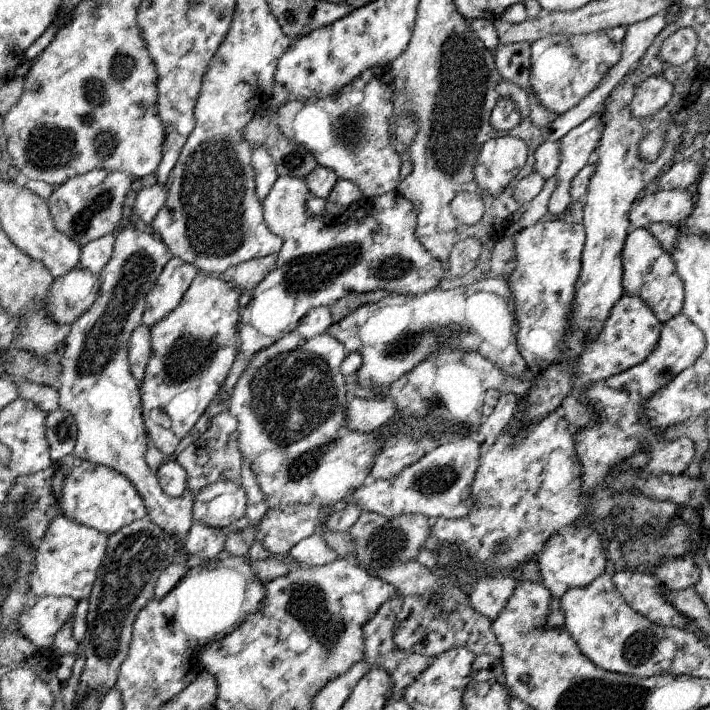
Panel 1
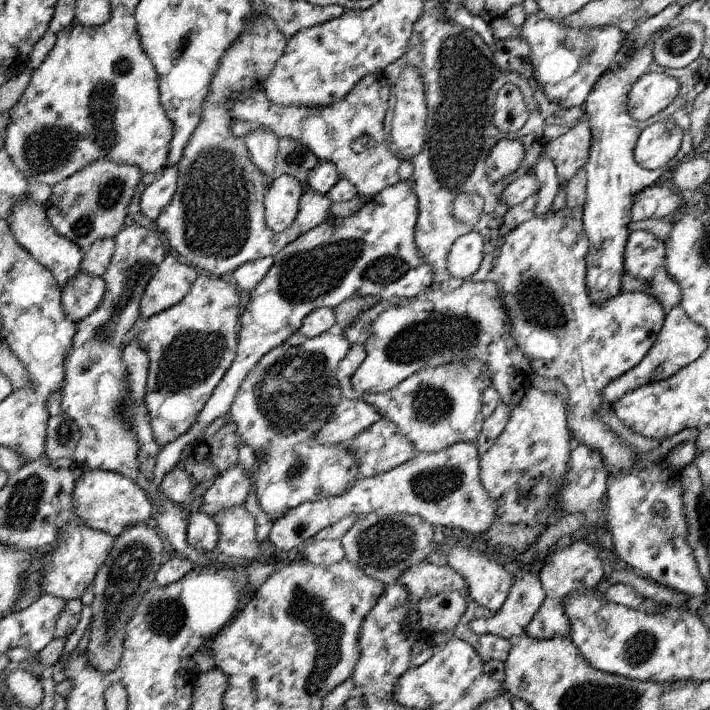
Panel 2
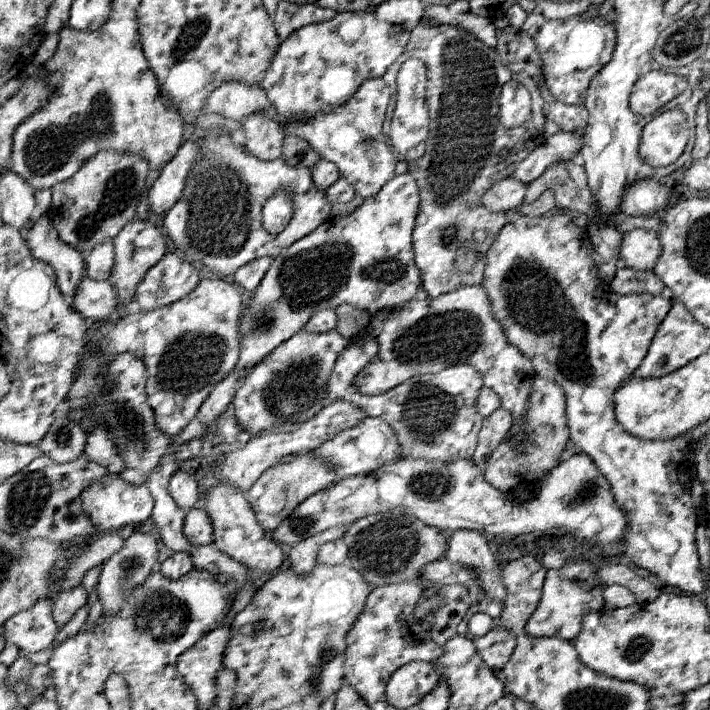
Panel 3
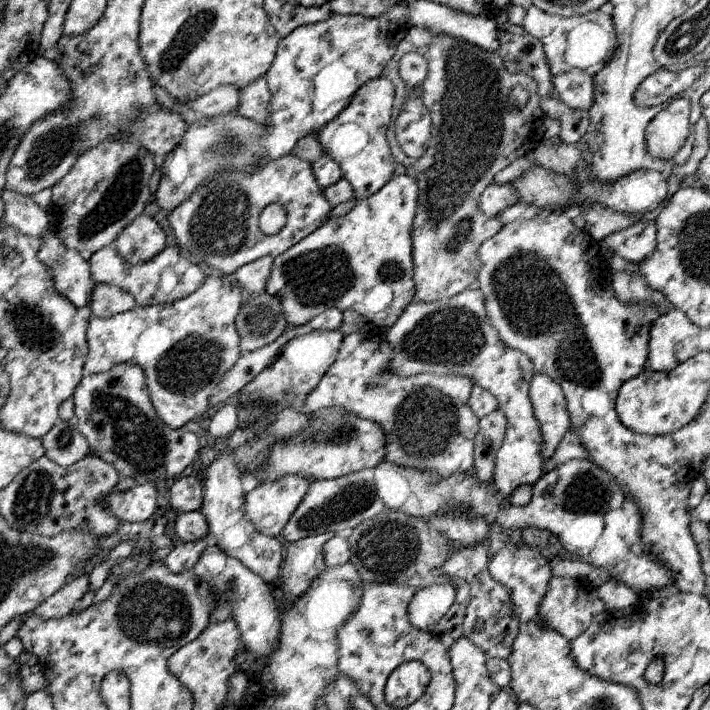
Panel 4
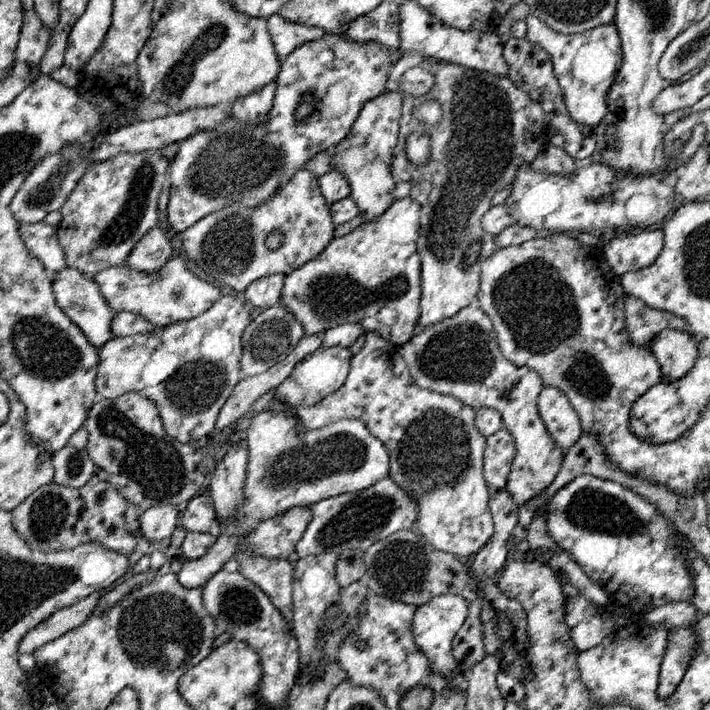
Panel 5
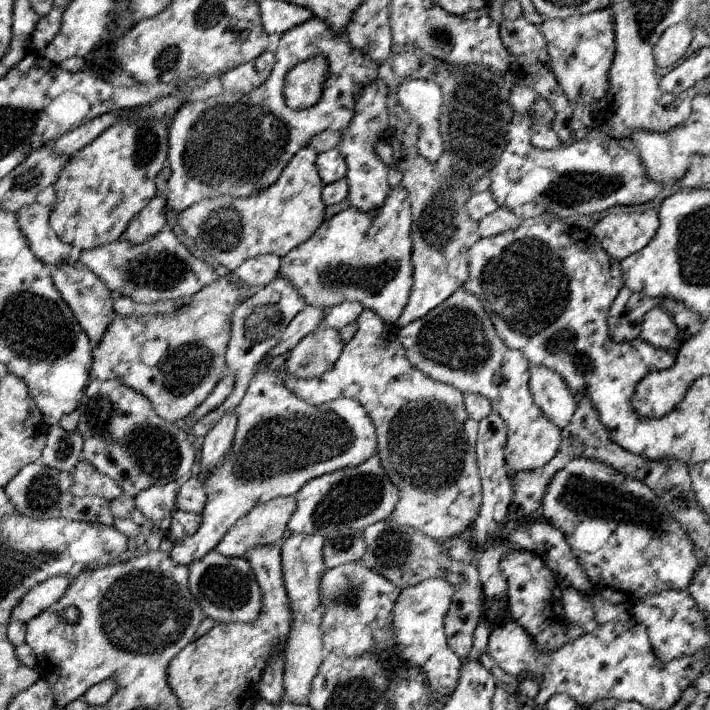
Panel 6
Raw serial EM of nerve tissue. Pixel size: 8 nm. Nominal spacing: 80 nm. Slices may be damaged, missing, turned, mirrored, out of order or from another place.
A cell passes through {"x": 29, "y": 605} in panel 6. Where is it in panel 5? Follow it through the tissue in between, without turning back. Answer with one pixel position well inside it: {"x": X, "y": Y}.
{"x": 59, "y": 626}

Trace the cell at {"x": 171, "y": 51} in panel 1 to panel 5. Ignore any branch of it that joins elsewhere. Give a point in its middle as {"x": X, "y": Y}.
{"x": 206, "y": 53}

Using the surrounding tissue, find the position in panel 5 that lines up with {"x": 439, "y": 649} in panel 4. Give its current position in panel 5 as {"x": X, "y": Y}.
{"x": 450, "y": 666}

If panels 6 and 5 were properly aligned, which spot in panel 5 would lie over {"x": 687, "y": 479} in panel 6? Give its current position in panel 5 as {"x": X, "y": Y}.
{"x": 697, "y": 493}

